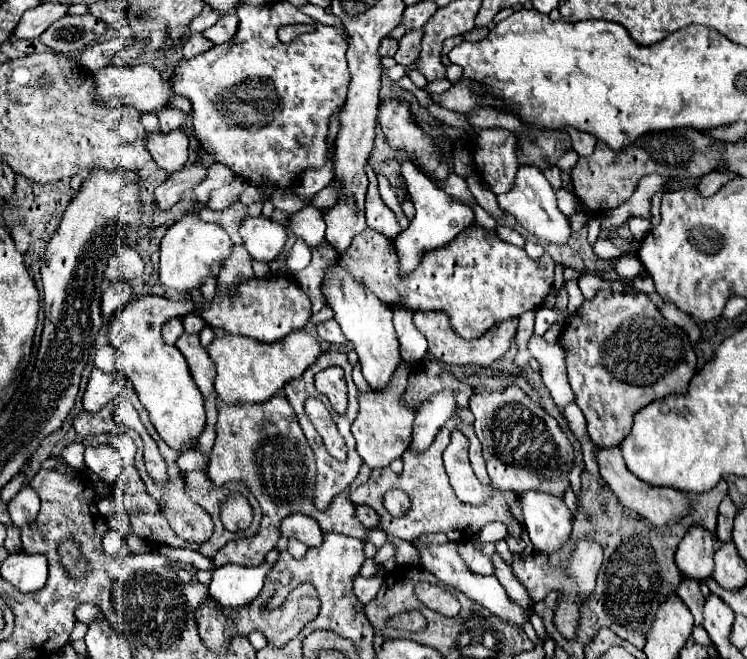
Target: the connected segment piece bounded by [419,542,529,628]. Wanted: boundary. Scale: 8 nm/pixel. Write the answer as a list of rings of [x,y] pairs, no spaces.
[[[447,542],[443,546],[429,546],[429,548],[419,548],[419,554],[421,554],[421,568],[429,570],[431,574],[435,574],[443,584],[451,586],[451,588],[457,588],[459,592],[463,592],[469,600],[481,604],[483,608],[487,608],[491,614],[499,616],[501,620],[505,620],[507,624],[511,626],[517,626],[517,628],[523,628],[527,622],[529,622],[529,612],[515,604],[509,596],[507,596],[507,590],[501,586],[501,582],[495,578],[495,576],[479,576],[475,572],[469,570],[469,566],[465,564],[465,560],[459,556],[457,552],[457,544],[455,542]]]

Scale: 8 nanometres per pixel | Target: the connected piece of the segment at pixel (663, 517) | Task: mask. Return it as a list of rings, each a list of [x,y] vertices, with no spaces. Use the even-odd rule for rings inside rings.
[[[599,448],[597,450],[597,464],[599,464],[599,472],[603,476],[603,480],[609,484],[609,488],[615,492],[615,496],[619,498],[619,502],[641,514],[643,518],[647,518],[653,526],[667,526],[667,524],[675,524],[681,518],[685,518],[691,512],[691,502],[687,496],[683,496],[683,492],[675,490],[675,488],[657,488],[657,486],[649,486],[643,480],[635,478],[627,468],[625,462],[621,458],[621,450],[619,448]]]

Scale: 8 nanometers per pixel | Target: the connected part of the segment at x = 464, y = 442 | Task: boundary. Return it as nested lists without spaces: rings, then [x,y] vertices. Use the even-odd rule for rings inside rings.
[[[453,430],[451,432],[451,444],[447,446],[443,458],[445,458],[447,474],[451,478],[451,486],[455,482],[455,488],[463,488],[469,484],[483,484],[473,474],[471,462],[467,458],[467,450],[469,450],[469,440],[459,430]]]

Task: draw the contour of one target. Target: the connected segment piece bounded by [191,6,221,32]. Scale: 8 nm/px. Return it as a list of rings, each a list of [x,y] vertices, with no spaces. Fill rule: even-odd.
[[[203,8],[203,12],[191,22],[191,32],[203,32],[207,28],[211,28],[217,20],[219,20],[219,12],[211,12],[211,8]]]

